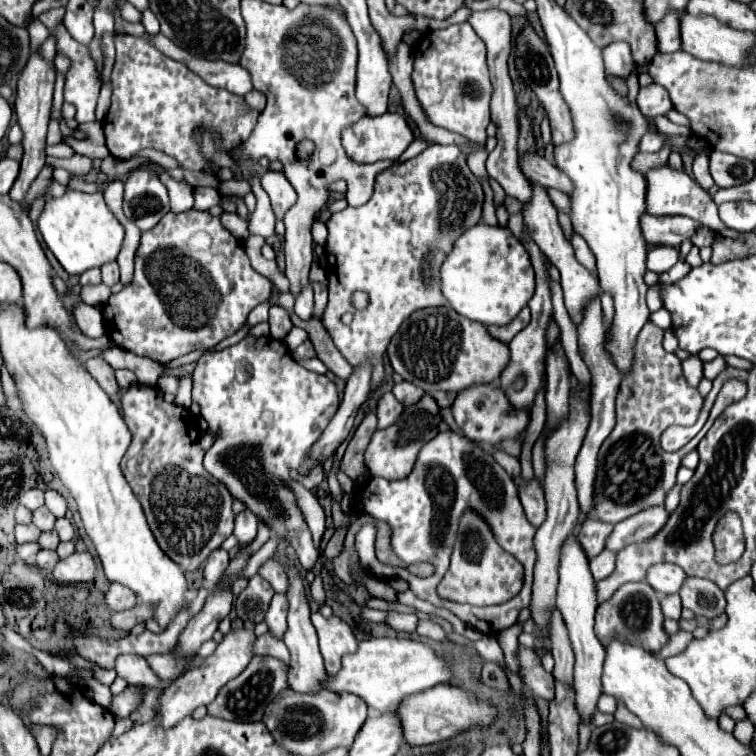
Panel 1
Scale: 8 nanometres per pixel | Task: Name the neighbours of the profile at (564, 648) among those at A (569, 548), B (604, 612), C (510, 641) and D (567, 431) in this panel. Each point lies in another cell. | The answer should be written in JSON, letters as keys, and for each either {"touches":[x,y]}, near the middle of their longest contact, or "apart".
{"A":{"touches":[569,641]},"B":"apart","C":"apart","D":{"touches":[551,618]}}

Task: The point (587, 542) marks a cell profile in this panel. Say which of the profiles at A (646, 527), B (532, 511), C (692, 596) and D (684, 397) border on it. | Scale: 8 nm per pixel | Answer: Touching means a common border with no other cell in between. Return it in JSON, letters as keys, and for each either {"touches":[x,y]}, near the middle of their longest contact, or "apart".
{"A":{"touches":[607,537]},"B":"apart","C":"apart","D":{"touches":[602,521]}}

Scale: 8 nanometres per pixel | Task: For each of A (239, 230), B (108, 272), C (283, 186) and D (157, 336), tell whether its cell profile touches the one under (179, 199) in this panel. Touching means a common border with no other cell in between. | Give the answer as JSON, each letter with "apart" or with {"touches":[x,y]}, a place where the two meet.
{"A":"apart","B":"apart","C":"apart","D":{"touches":[181,211]}}

